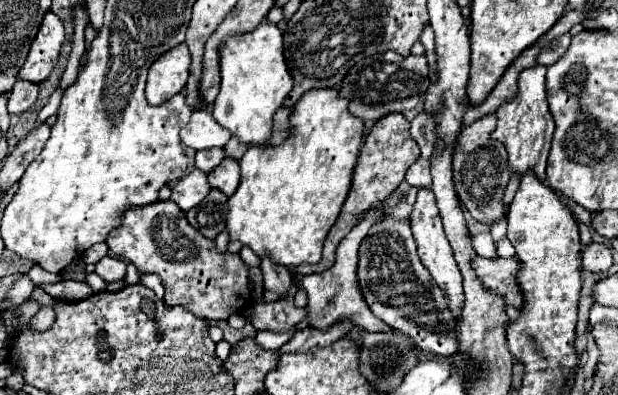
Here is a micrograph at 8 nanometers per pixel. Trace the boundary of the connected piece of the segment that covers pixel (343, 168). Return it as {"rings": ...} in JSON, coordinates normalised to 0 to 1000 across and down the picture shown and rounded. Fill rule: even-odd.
{"rings":[[[505,225],[498,235],[492,235],[485,246],[485,256],[476,266],[472,276],[472,322],[476,322],[476,342],[466,347],[456,367],[450,372],[401,372],[401,382],[395,387],[395,397],[388,403],[388,428],[392,428],[392,453],[388,453],[388,468],[382,478],[382,489],[369,504],[369,549],[366,549],[366,585],[372,595],[372,610],[388,610],[392,620],[405,625],[421,656],[434,651],[443,661],[443,671],[460,671],[466,681],[476,681],[489,666],[502,666],[502,671],[511,671],[521,651],[521,615],[534,585],[534,575],[544,565],[544,549],[550,539],[550,524],[563,494],[563,478],[566,478],[566,453],[570,453],[570,428],[576,418],[576,397],[583,387],[583,357],[586,357],[586,332],[589,332],[589,306],[573,296],[566,281],[563,281],[563,256],[560,251],[550,251],[547,235],[540,225]]]}

